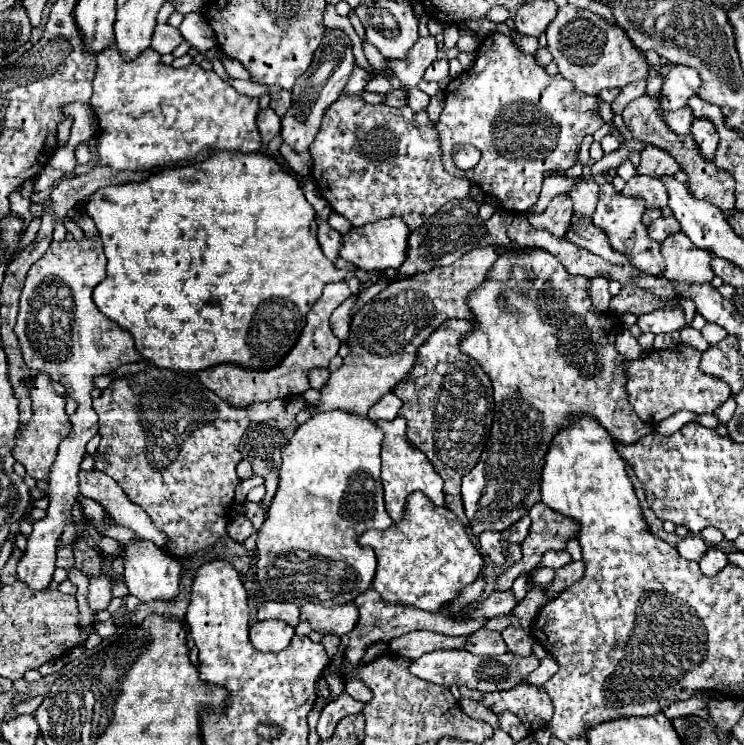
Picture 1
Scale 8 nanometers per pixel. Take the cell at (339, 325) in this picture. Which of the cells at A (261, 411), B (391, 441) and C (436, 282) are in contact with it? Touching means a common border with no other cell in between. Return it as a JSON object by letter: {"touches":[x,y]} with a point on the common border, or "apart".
{"A":"apart","B":"apart","C":{"touches":[349,330]}}

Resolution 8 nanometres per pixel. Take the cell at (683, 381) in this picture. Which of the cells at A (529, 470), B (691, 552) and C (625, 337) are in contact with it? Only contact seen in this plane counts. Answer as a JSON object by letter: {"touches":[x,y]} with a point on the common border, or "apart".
{"A":{"touches":[627,398]},"B":"apart","C":{"touches":[635,358]}}

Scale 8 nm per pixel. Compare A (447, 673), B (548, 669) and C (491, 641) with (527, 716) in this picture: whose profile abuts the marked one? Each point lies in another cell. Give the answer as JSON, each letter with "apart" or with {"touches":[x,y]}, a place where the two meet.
{"A":{"touches":[491,691]},"B":{"touches":[533,684]},"C":"apart"}

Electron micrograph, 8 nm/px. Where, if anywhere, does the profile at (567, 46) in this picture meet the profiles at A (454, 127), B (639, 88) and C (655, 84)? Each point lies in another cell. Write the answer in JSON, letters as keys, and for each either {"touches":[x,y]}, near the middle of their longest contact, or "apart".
{"A":{"touches":[575,88]},"B":{"touches":[634,81]},"C":{"touches":[648,70]}}

